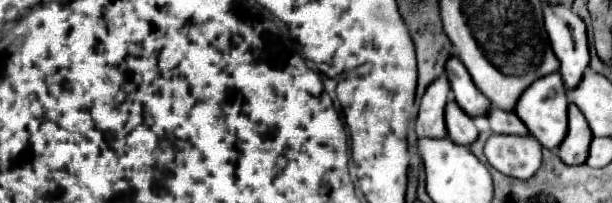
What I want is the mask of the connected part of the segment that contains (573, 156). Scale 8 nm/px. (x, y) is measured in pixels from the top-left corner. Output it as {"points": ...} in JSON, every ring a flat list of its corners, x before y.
{"points":[[570,104,568,106,568,132,566,132,566,138,560,142,560,146,556,148,560,160,568,166,584,164,590,142,592,142,592,132,588,128,588,122,584,122,584,116,576,108,576,104]]}

